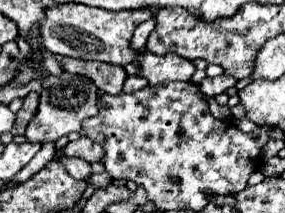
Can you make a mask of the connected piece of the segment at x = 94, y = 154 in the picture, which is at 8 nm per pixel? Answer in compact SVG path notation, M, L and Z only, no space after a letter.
M80 137L76 141L70 141L64 149L58 151L58 155L66 153L68 157L80 157L88 163L94 163L94 161L100 161L102 159L102 147L94 141L90 141L88 137Z

